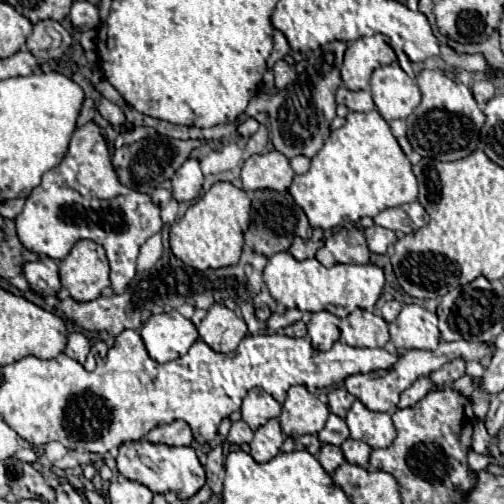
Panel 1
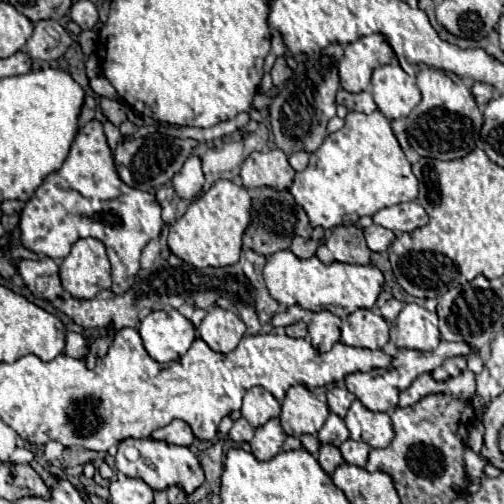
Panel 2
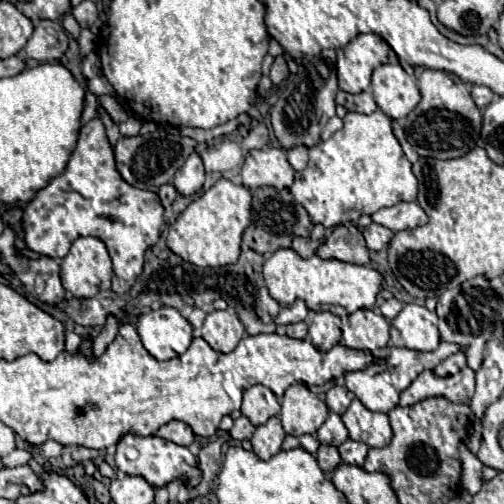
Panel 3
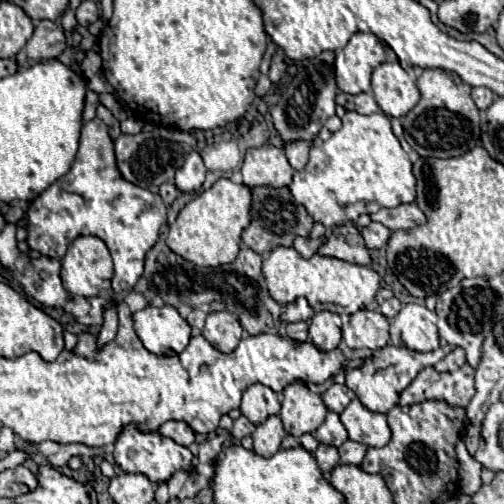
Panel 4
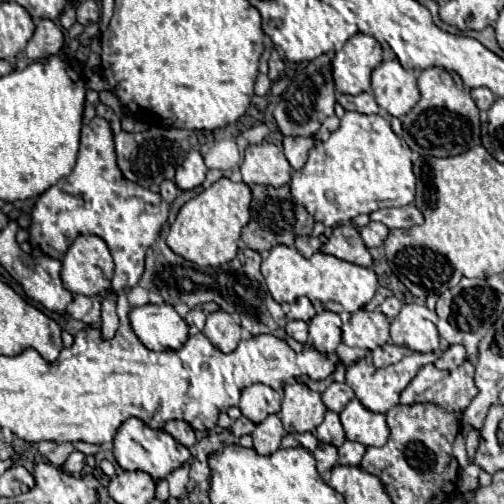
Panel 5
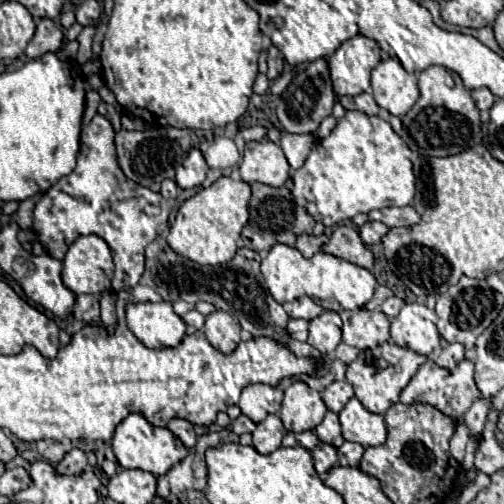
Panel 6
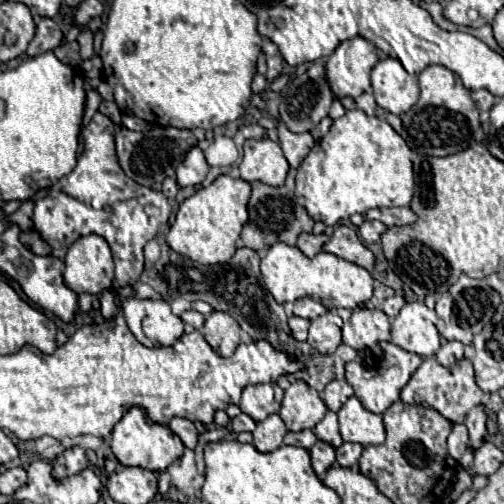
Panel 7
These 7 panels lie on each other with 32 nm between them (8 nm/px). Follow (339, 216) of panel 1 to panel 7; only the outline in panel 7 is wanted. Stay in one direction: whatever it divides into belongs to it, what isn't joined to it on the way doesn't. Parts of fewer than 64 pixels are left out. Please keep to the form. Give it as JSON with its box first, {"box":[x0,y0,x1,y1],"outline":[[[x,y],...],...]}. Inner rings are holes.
{"box":[296,110,414,226],"outline":[[[346,110],[346,114],[334,120],[330,132],[310,150],[304,158],[302,166],[296,172],[296,198],[298,204],[306,208],[306,212],[314,220],[322,220],[326,226],[334,226],[342,220],[348,220],[352,214],[366,214],[372,208],[384,206],[410,206],[414,192],[414,174],[410,160],[408,144],[394,132],[394,128],[376,116],[368,116],[360,110]]]}

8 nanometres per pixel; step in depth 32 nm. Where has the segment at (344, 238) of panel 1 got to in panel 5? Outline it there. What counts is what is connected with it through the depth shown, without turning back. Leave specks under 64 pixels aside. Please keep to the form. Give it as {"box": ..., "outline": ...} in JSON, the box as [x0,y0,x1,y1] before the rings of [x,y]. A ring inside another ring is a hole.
{"box":[320,224,372,268],"outline":[[[352,224],[336,226],[332,236],[328,238],[328,242],[320,248],[320,252],[336,256],[336,258],[352,262],[352,264],[358,264],[358,266],[366,266],[366,268],[372,266],[372,256],[368,252],[360,232]]]}

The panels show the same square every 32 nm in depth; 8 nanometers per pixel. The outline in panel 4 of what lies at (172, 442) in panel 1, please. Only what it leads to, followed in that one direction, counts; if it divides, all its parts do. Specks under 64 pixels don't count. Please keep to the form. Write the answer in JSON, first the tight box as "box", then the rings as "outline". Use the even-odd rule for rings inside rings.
{"box":[158,420,194,446],"outline":[[[170,420],[170,422],[162,424],[158,432],[160,432],[160,436],[168,436],[176,444],[182,444],[182,446],[190,446],[194,442],[192,428],[188,424],[184,424],[184,422],[178,422],[178,420]]]}

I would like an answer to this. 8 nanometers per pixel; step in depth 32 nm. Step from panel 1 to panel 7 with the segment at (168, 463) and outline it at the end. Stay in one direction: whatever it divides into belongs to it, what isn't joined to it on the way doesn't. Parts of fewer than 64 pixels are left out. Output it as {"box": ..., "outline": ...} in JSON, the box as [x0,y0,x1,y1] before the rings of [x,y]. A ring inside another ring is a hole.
{"box":[110,408,184,474],"outline":[[[130,408],[124,414],[124,418],[114,426],[110,446],[122,466],[140,466],[140,468],[148,468],[150,472],[158,472],[158,474],[166,472],[168,466],[176,462],[178,458],[182,458],[184,454],[182,440],[168,426],[154,424],[146,416],[146,412],[140,408]]]}

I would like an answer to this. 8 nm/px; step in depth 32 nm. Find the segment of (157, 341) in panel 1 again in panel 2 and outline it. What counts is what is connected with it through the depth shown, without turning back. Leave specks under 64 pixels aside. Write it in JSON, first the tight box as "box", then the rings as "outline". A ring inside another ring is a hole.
{"box":[138,310,196,362],"outline":[[[162,310],[146,316],[138,328],[144,348],[158,362],[168,362],[170,356],[182,356],[196,340],[194,324],[178,310]]]}

